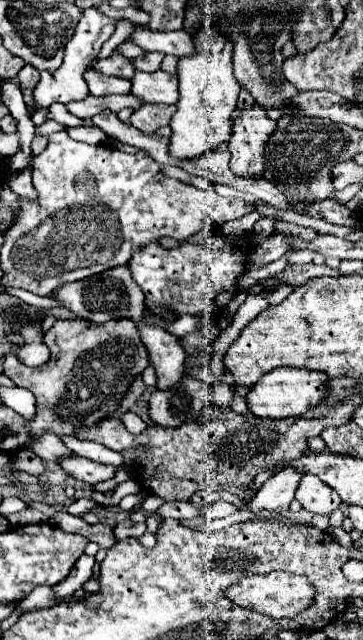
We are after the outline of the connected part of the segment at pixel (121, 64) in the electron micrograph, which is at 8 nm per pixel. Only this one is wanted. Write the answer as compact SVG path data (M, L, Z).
M113 53L109 59L99 61L95 67L97 67L97 71L105 71L107 75L123 75L125 79L131 79L133 73L135 73L135 69L129 63L129 59L125 59L119 53Z

